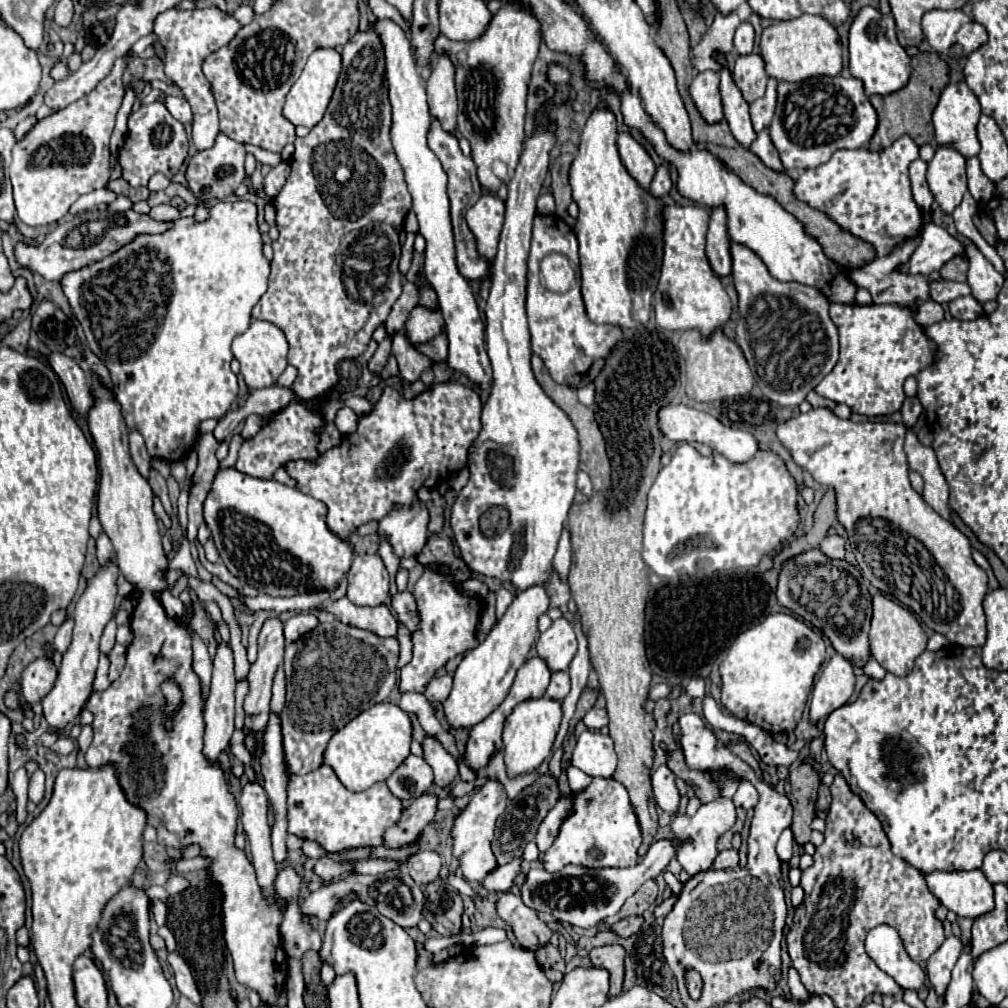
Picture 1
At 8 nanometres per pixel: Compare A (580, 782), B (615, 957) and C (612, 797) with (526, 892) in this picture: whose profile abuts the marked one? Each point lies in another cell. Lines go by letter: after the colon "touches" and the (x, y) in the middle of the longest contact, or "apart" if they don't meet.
A: apart
B: apart
C: touches (586, 867)

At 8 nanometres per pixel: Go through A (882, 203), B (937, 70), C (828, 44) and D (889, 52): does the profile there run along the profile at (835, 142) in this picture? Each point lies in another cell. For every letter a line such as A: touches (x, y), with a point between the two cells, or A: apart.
A: touches (833, 153)
B: touches (876, 120)
C: touches (808, 78)
D: touches (862, 85)

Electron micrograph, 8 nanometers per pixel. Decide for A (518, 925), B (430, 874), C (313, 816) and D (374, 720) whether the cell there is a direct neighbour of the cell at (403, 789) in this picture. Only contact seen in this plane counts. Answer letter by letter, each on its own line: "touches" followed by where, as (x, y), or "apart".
A: apart
B: apart
C: touches (392, 792)
D: touches (397, 767)

